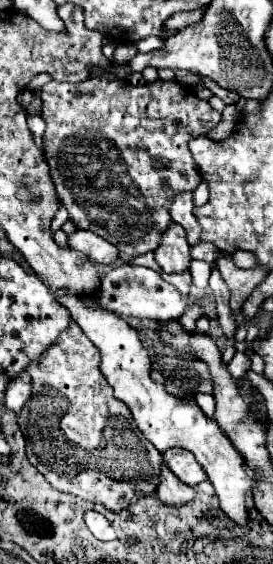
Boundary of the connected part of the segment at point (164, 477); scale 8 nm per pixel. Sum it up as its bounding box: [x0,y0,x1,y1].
[156,466,196,508]

